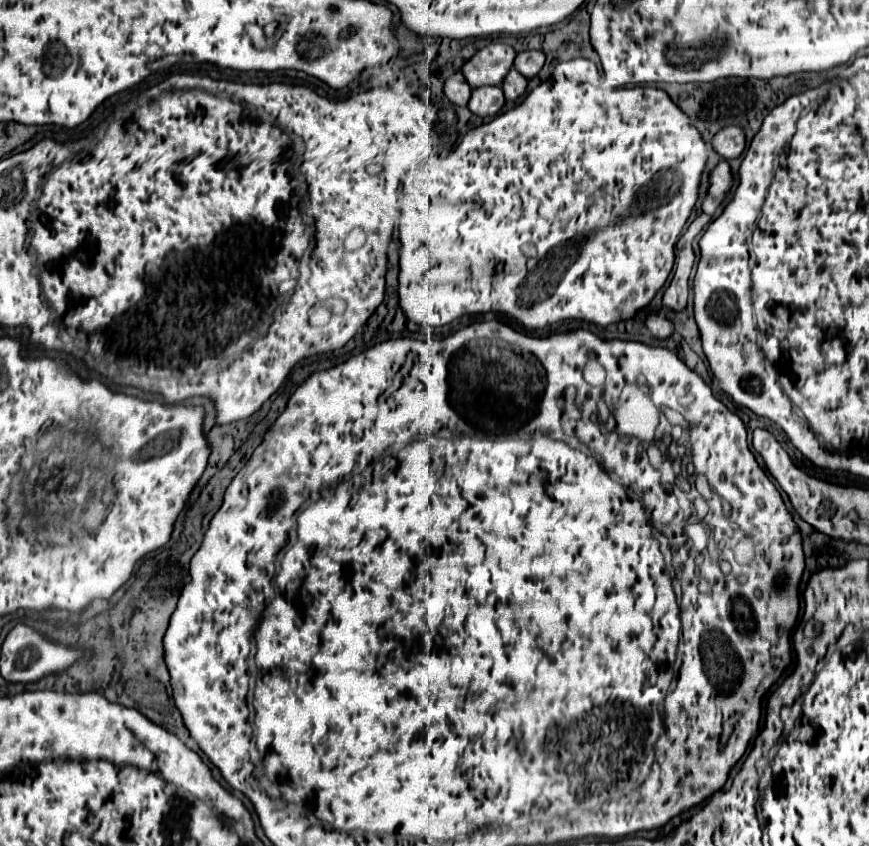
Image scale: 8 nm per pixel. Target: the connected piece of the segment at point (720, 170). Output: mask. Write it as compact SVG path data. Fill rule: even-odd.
M720 161L712 171L710 171L710 185L708 191L704 195L702 201L702 211L708 215L714 215L714 211L718 209L718 205L724 201L726 191L732 185L732 173L730 173L730 165L726 161Z

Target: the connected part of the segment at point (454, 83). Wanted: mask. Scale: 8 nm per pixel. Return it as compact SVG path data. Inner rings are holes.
M456 73L454 77L450 77L446 83L444 83L444 95L450 99L452 105L458 105L458 107L464 107L470 99L470 85L464 81L462 73Z

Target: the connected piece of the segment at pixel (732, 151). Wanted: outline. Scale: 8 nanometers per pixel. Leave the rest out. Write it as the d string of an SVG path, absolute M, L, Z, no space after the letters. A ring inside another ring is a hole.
M724 127L714 135L712 147L724 159L736 159L742 155L742 151L746 147L744 131L740 127Z

